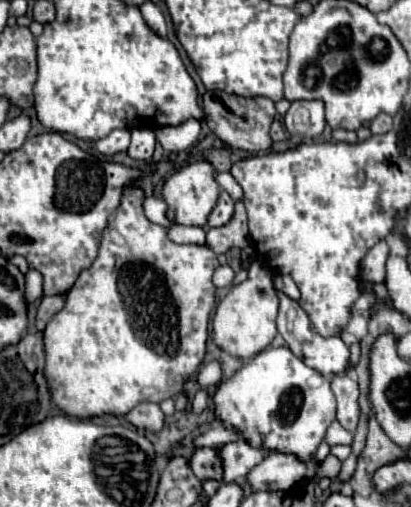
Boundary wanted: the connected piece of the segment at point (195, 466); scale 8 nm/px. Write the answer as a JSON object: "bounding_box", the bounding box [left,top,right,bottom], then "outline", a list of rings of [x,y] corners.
{"bounding_box":[190,448,223,480],"outline":[[[200,448],[190,458],[193,474],[199,480],[221,480],[223,478],[223,460],[219,458],[221,448]]]}

